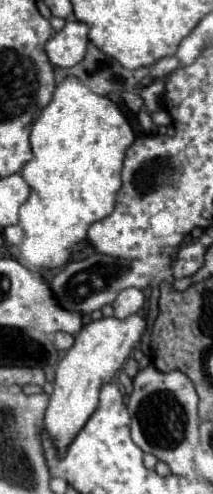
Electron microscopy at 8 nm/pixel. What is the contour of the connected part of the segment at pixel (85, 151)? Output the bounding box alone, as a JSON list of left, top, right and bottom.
[19,77,133,269]

